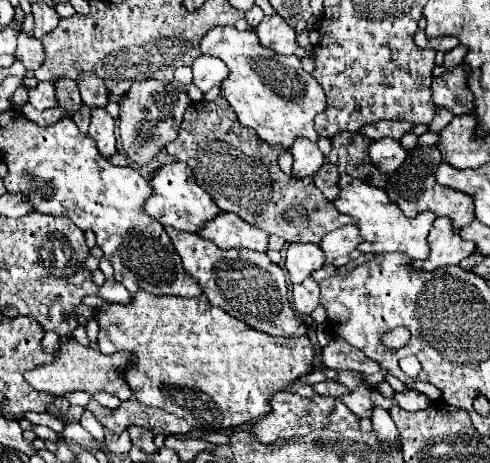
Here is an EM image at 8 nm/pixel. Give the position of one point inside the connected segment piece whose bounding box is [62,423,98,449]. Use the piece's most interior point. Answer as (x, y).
(75, 433)

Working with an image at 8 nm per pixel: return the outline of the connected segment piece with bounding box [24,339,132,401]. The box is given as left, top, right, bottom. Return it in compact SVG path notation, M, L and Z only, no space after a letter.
M60 339L60 347L56 349L56 359L52 363L44 363L40 367L34 367L32 371L26 371L24 377L36 391L44 391L54 397L64 397L74 391L88 391L88 393L110 393L122 401L128 401L132 397L132 391L118 377L116 371L122 369L130 359L132 355L126 351L116 355L102 355L98 349L84 347L74 339Z

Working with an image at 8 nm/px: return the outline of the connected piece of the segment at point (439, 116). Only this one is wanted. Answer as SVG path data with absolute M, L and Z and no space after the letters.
M439 109L432 122L429 124L430 132L440 132L454 117L447 109Z

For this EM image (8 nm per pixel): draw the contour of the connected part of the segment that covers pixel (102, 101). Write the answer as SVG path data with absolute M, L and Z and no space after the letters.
M84 73L78 79L78 87L80 87L80 95L82 95L84 105L88 105L90 109L106 107L108 89L106 89L106 85L104 85L104 81L100 77L96 77L92 73Z

